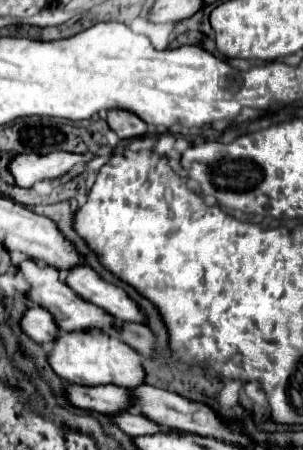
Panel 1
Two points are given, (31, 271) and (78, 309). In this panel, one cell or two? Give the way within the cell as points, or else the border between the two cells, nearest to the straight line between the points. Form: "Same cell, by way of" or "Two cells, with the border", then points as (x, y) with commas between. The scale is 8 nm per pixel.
Same cell, by way of (49, 285), (56, 297), (72, 308)

